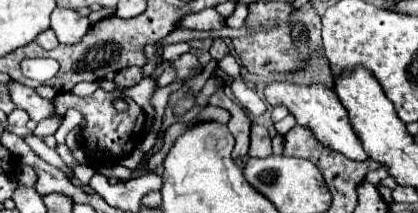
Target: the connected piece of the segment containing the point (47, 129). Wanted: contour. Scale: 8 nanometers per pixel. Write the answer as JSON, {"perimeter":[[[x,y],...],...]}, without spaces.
{"perimeter":[[[51,118],[51,120],[43,120],[43,122],[37,124],[35,134],[37,134],[39,138],[43,138],[43,136],[53,136],[57,128],[59,128],[59,122],[57,122],[57,120],[53,120],[53,118]]]}

